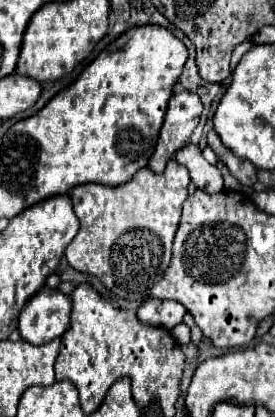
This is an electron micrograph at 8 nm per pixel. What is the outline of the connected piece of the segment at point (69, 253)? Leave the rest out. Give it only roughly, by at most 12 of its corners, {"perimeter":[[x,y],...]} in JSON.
{"perimeter":[[189,171],[71,189],[75,271],[145,301],[165,275]]}

